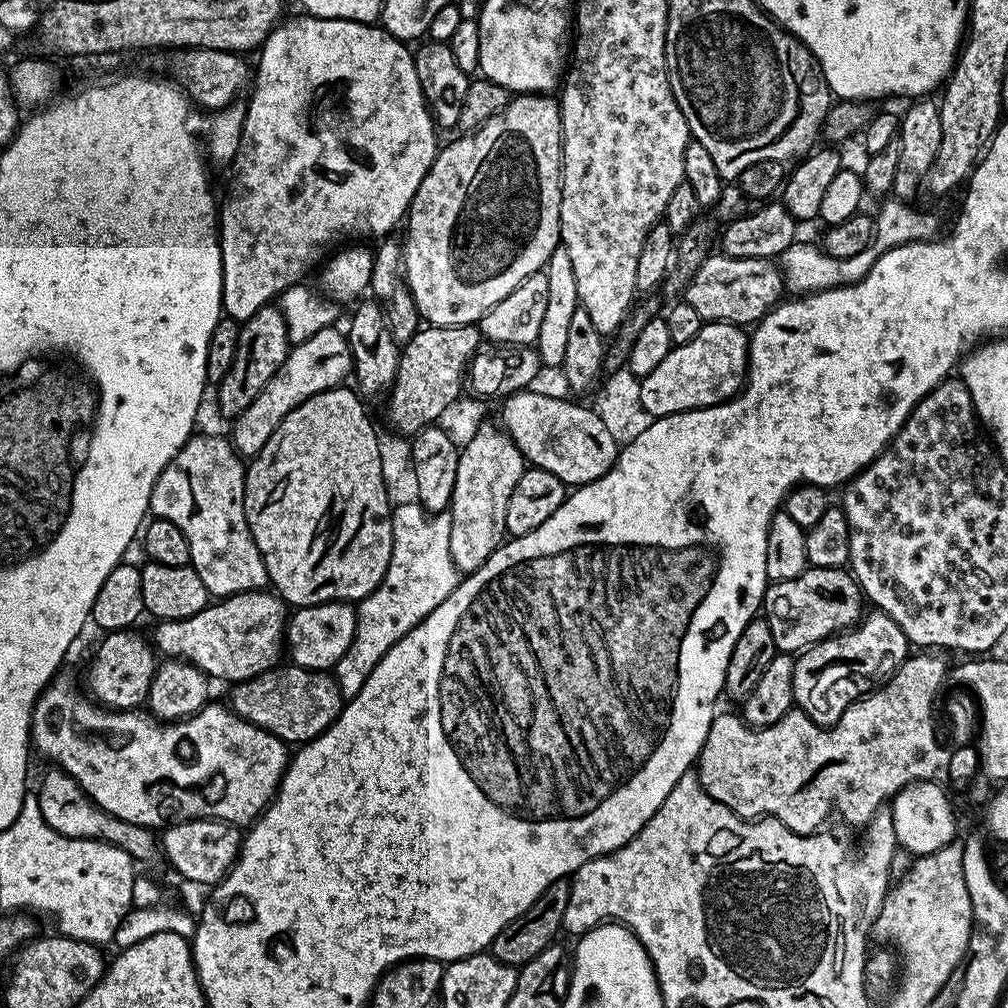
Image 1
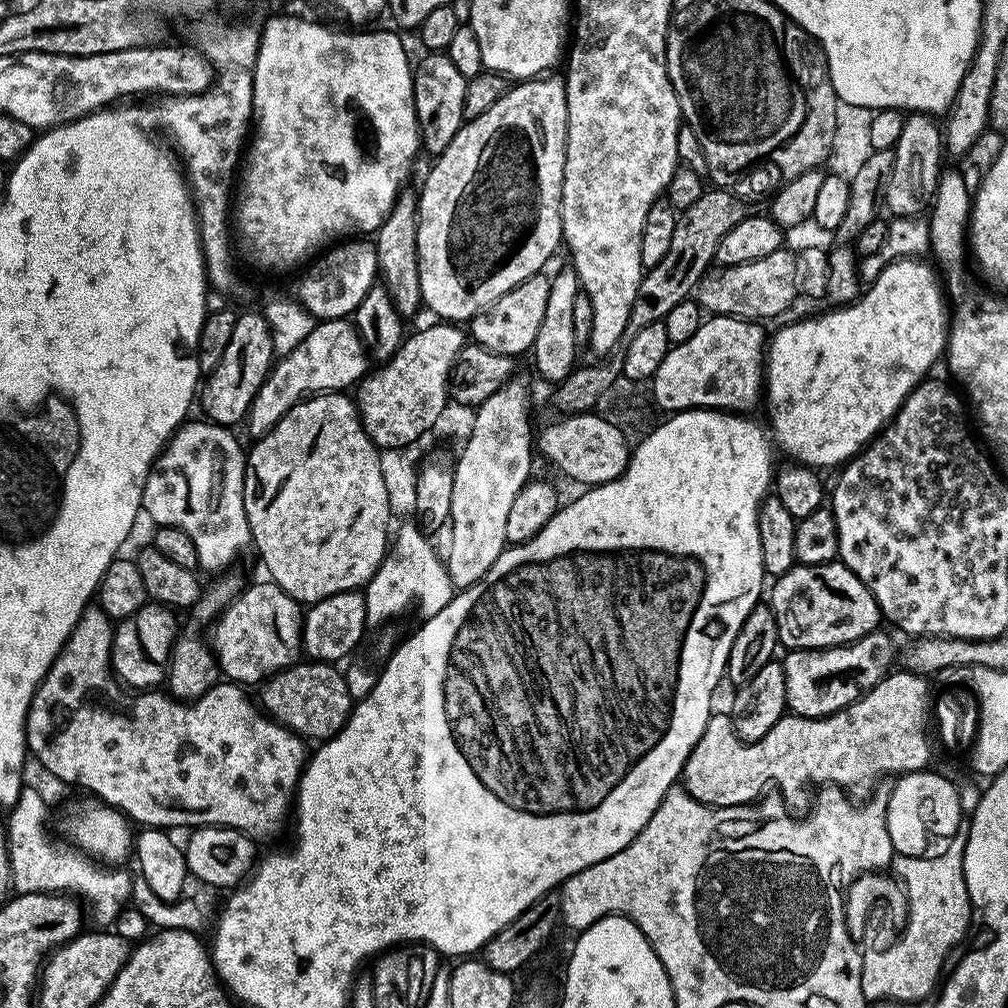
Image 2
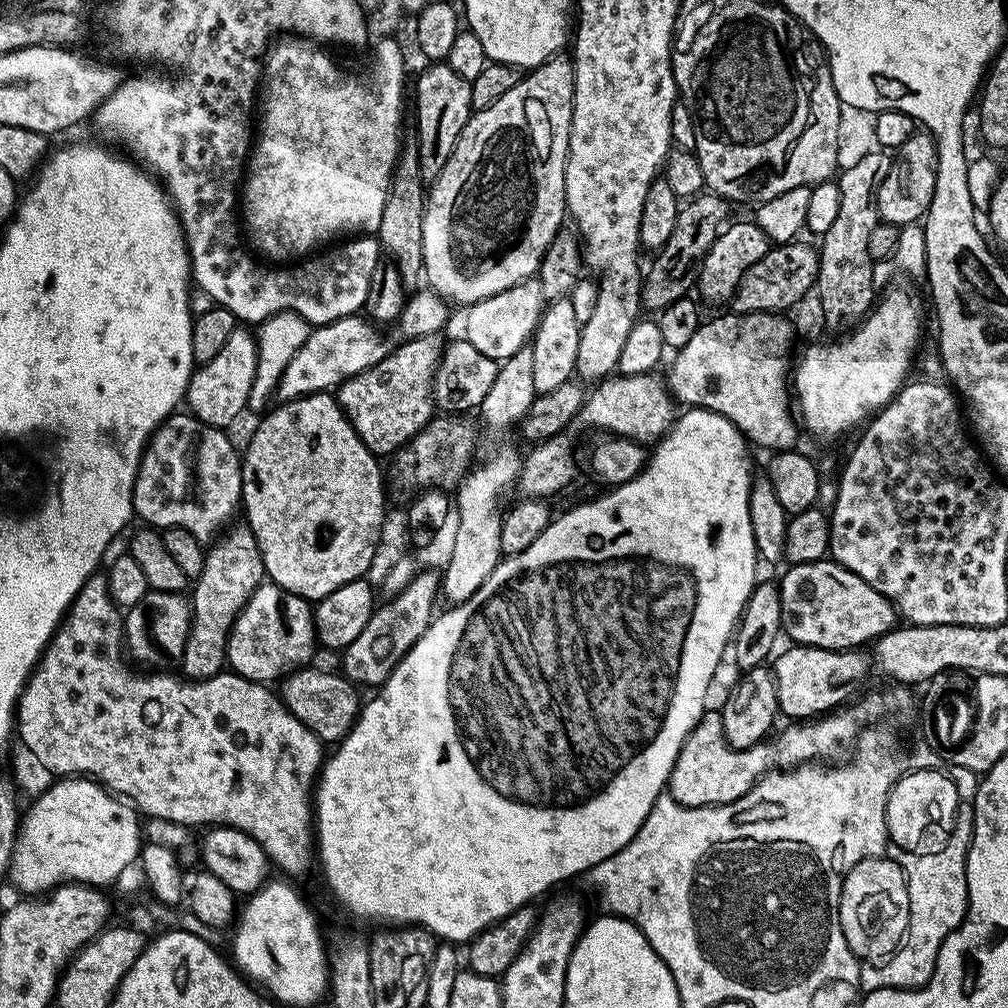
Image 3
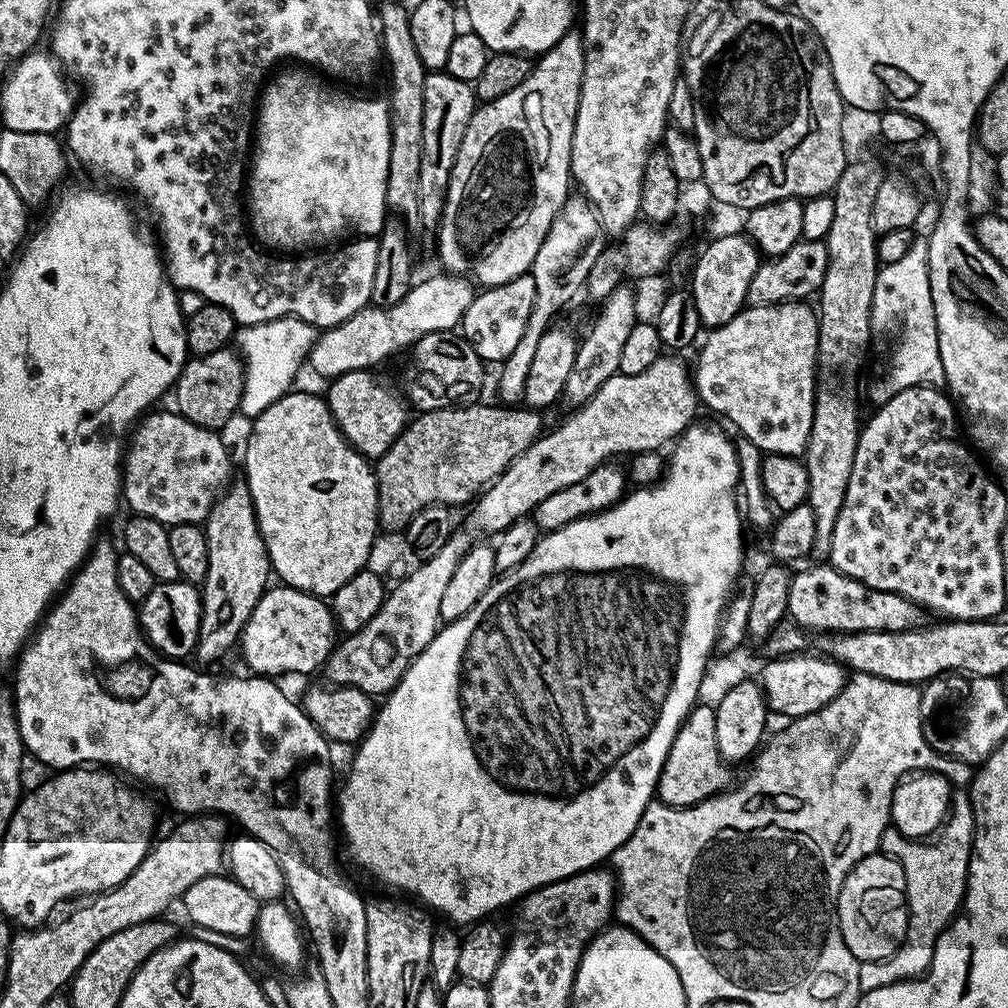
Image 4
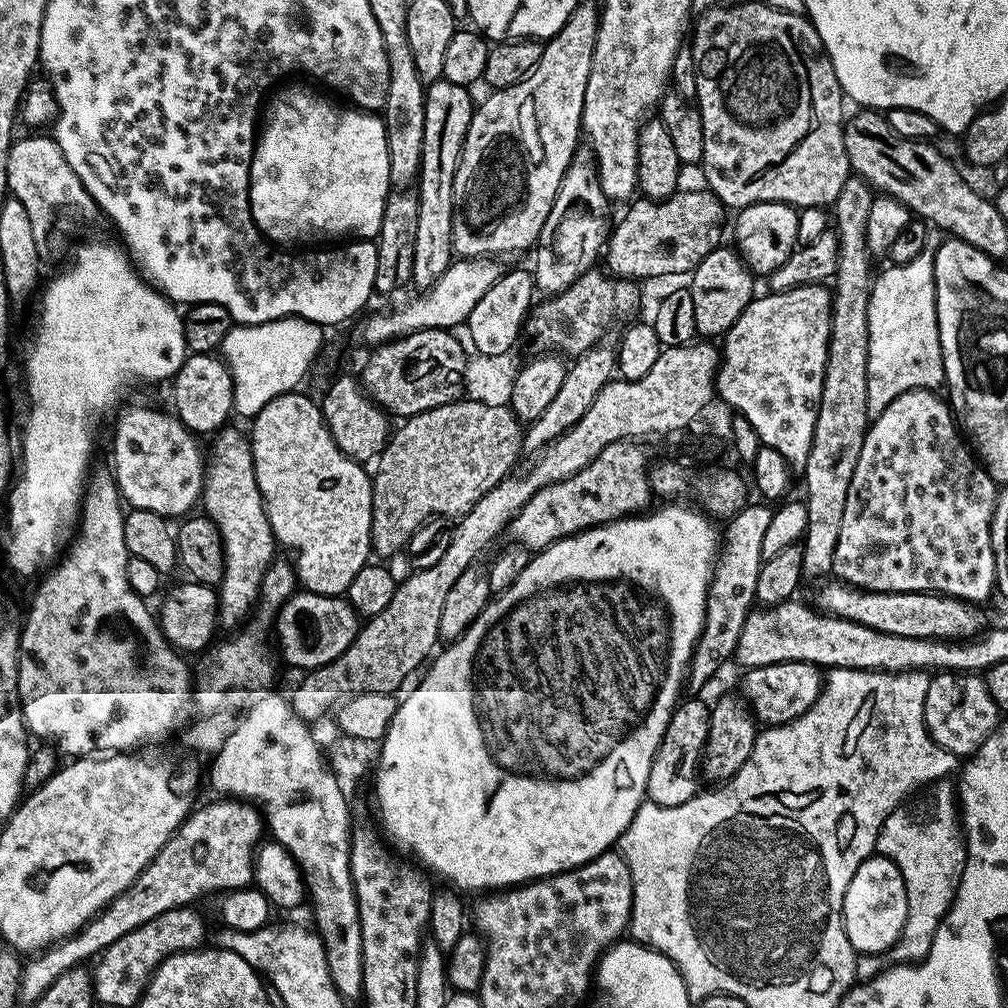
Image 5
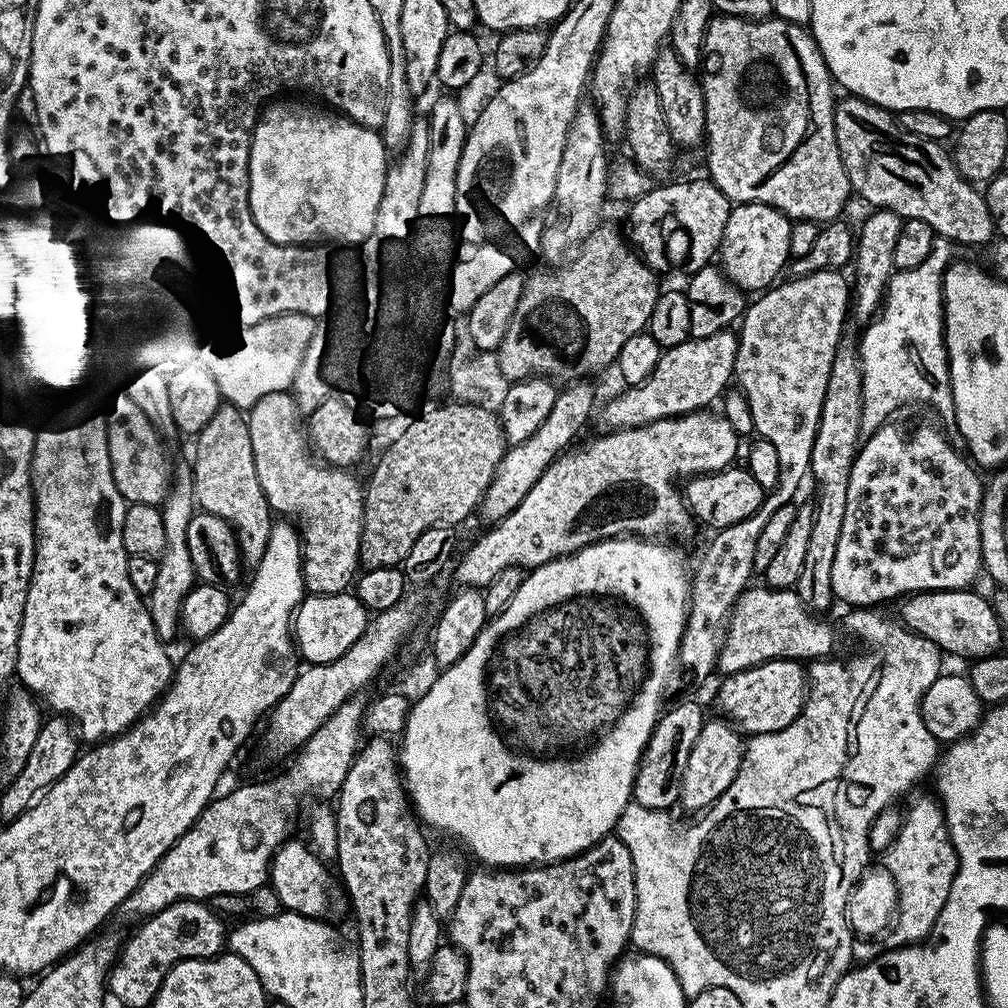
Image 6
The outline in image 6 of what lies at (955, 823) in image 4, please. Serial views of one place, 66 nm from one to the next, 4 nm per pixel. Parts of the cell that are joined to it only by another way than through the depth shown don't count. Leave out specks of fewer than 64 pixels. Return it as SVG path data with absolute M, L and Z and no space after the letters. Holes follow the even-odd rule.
M929 796L914 801L908 813L903 813L900 829L882 852L882 868L893 876L897 887L894 923L886 936L888 948L903 948L905 944L923 942L932 933L938 914L942 914L942 906L946 906L946 898L950 898L950 886L954 886L958 858L948 833L948 824L944 821L944 809L939 799Z

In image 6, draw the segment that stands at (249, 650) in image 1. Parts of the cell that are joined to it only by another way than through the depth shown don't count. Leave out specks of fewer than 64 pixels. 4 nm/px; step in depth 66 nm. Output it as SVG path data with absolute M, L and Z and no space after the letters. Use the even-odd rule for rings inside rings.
M351 591L336 592L333 596L305 595L294 617L294 639L298 652L308 664L334 662L362 638L368 628L370 613Z

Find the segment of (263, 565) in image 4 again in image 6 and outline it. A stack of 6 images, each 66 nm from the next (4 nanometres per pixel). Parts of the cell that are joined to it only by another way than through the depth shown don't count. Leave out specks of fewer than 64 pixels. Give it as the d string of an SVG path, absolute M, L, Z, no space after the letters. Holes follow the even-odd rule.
M221 403L214 418L196 433L194 443L196 461L192 464L190 479L195 503L203 511L218 514L218 518L232 525L245 565L259 564L270 542L274 513L268 507L268 499L258 482L258 470L254 466L254 446L250 446L247 415L233 404Z

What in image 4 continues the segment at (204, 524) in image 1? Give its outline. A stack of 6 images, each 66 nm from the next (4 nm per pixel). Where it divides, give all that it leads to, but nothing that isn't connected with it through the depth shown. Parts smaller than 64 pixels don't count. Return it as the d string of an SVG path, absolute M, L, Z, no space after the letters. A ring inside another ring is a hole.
M172 410L151 412L126 444L122 461L123 503L129 504L135 515L149 516L169 526L203 525L214 501L233 479L228 448L220 441L219 431L199 428Z

